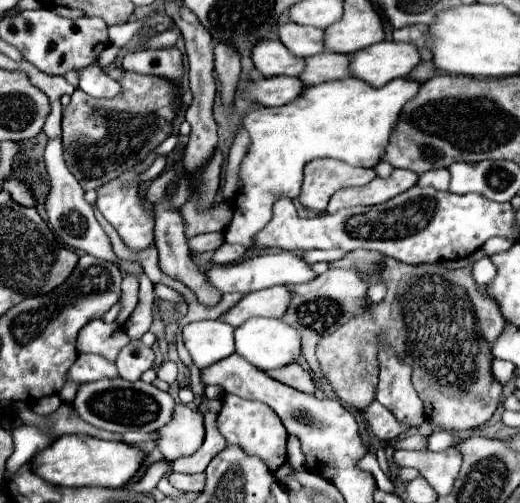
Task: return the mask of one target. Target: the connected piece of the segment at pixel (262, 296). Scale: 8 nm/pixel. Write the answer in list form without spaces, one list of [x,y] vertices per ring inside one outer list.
[[[286,285],[280,287],[270,287],[264,291],[254,291],[244,295],[226,315],[220,319],[230,323],[232,327],[240,327],[246,323],[250,317],[274,317],[282,319],[284,313],[290,307],[292,291]]]

